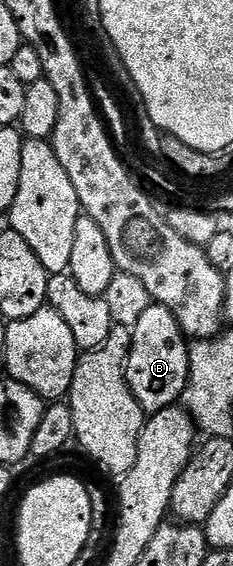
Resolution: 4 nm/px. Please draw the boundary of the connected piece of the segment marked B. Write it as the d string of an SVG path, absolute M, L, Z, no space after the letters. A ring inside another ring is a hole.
M154 302L135 322L129 361L125 364L125 377L129 389L141 403L146 413L152 414L160 408L174 407L182 399L187 386L190 341L182 332L175 314L167 306Z

